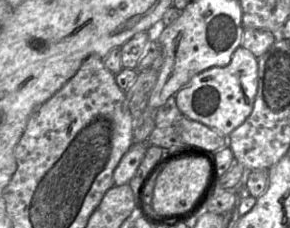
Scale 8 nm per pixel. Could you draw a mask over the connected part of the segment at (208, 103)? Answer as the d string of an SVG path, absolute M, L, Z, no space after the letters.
M239 46L231 61L224 67L213 67L197 74L176 94L181 114L229 136L242 125L253 110L258 89L258 59L249 50Z

